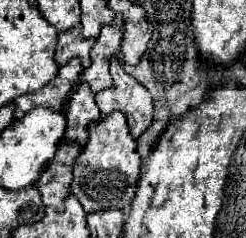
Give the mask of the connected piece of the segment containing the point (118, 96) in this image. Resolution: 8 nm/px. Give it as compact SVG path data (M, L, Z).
M111 59L111 77L115 85L95 95L97 105L103 115L109 115L113 111L125 113L131 135L133 139L137 139L153 119L151 95L139 81L123 71L119 59Z

